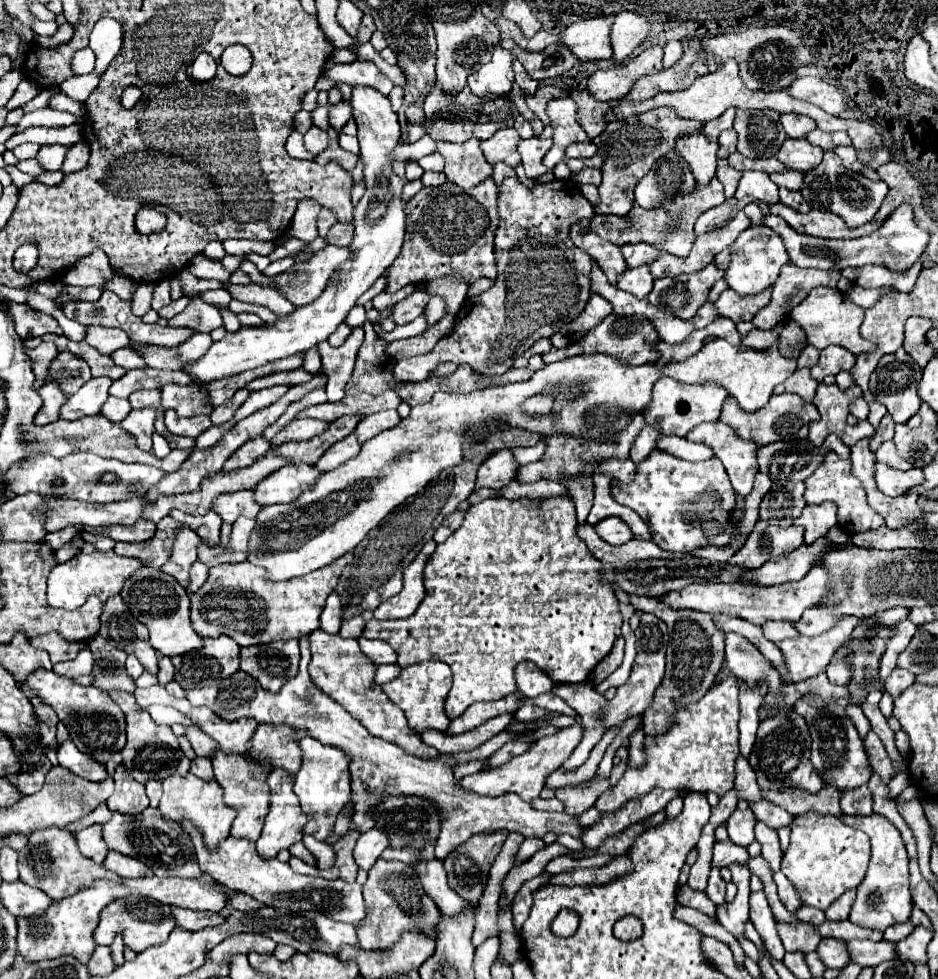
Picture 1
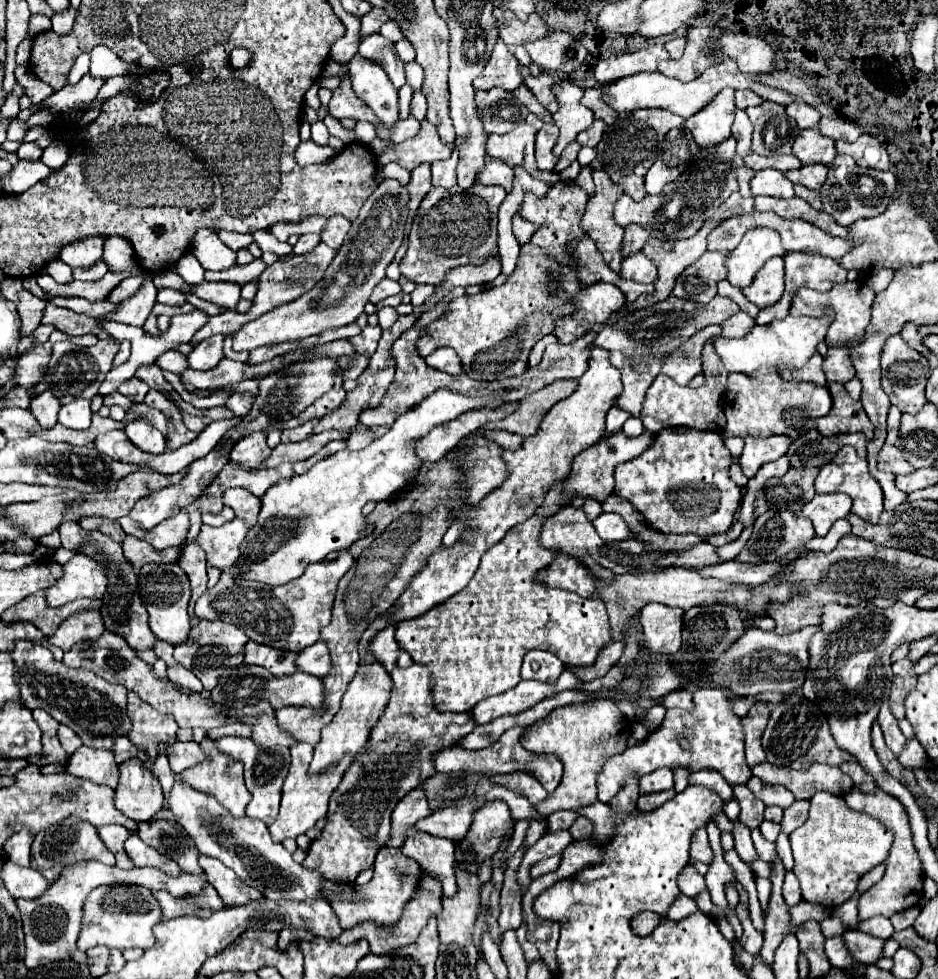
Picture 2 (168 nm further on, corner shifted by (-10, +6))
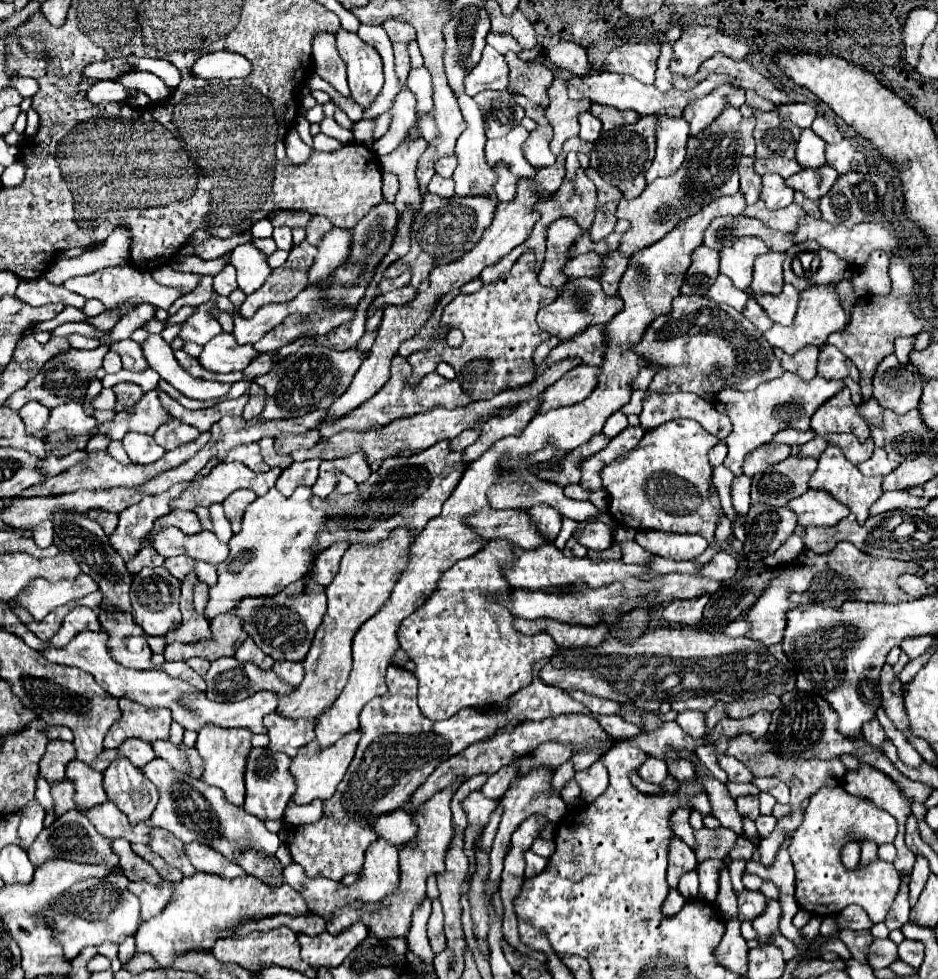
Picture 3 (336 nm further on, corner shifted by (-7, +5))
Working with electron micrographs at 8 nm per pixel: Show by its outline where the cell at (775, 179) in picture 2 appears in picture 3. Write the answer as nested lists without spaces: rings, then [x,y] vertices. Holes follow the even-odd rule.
[[[763,175],[763,189],[759,199],[765,201],[769,209],[781,209],[793,203],[793,189],[785,185],[781,175]]]

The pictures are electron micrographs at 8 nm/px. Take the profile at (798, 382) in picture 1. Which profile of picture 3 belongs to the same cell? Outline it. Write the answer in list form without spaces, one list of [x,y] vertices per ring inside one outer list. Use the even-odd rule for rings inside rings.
[[[807,345],[805,349],[795,353],[793,357],[789,357],[787,353],[781,353],[779,349],[775,351],[775,357],[783,365],[783,369],[795,373],[803,381],[809,381],[817,375],[817,355],[819,355],[819,351],[815,345]]]

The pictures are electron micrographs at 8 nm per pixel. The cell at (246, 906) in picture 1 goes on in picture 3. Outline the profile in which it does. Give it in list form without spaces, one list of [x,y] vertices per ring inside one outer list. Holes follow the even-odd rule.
[[[189,843],[185,847],[185,853],[189,857],[189,861],[193,863],[193,867],[197,871],[203,873],[211,873],[211,875],[219,875],[225,879],[235,879],[235,877],[247,877],[247,873],[239,867],[233,865],[229,861],[225,861],[221,857],[221,853],[217,853],[215,849],[209,849],[205,845],[197,845],[197,843]]]

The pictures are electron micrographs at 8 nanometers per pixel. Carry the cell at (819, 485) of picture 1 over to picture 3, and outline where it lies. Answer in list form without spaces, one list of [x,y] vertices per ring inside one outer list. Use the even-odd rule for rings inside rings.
[[[829,445],[825,449],[825,453],[819,457],[819,467],[813,473],[811,481],[809,481],[811,489],[823,489],[827,493],[831,493],[837,501],[845,503],[855,515],[857,521],[865,521],[869,517],[869,509],[871,505],[881,497],[883,487],[881,487],[881,477],[865,477],[851,461],[847,461],[847,457],[841,453],[841,449],[837,449],[835,445]]]

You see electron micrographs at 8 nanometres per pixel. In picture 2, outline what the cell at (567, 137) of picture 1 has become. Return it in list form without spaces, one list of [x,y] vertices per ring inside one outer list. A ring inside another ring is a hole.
[[[562,80],[560,84],[556,84],[554,94],[560,102],[558,112],[554,114],[554,124],[560,130],[558,142],[554,146],[554,156],[560,156],[560,152],[566,148],[566,144],[576,140],[578,132],[582,132],[584,128],[588,128],[594,122],[594,114],[592,114],[592,110],[588,110],[586,106],[580,104],[584,90],[578,88],[576,84],[572,84],[570,80]]]

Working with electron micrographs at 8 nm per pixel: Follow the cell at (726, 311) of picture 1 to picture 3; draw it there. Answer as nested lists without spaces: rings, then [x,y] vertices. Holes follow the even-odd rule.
[[[773,253],[761,255],[755,259],[753,269],[753,293],[767,293],[767,295],[779,295],[783,289],[783,259],[785,253]]]

